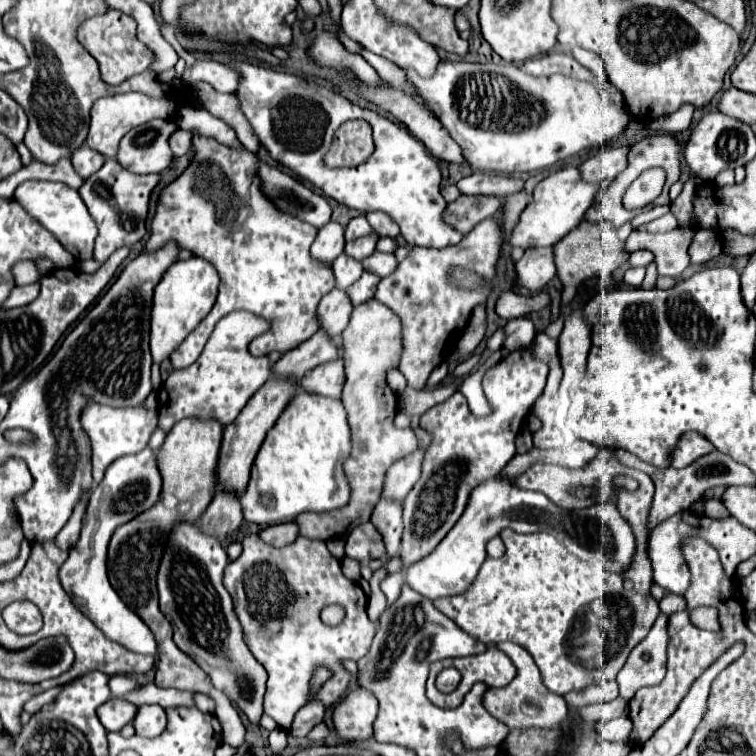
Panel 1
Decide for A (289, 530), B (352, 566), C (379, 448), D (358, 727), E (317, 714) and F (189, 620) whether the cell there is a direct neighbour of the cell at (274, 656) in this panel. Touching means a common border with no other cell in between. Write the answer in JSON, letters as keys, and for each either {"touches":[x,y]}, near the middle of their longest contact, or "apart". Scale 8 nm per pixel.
{"A":{"touches":[271,544]},"B":{"touches":[345,575]},"C":{"touches":[312,538]},"D":{"touches":[342,696]},"E":{"touches":[303,706]},"F":{"touches":[243,637]}}

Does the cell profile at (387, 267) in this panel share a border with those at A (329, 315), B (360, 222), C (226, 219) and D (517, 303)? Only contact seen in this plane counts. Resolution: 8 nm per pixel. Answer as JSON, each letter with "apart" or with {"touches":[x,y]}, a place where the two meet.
{"A":"apart","B":"apart","C":"apart","D":"apart"}

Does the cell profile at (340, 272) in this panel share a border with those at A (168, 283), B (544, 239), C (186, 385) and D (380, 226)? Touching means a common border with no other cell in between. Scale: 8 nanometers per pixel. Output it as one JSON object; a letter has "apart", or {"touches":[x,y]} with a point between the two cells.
{"A":"apart","B":"apart","C":"apart","D":"apart"}

